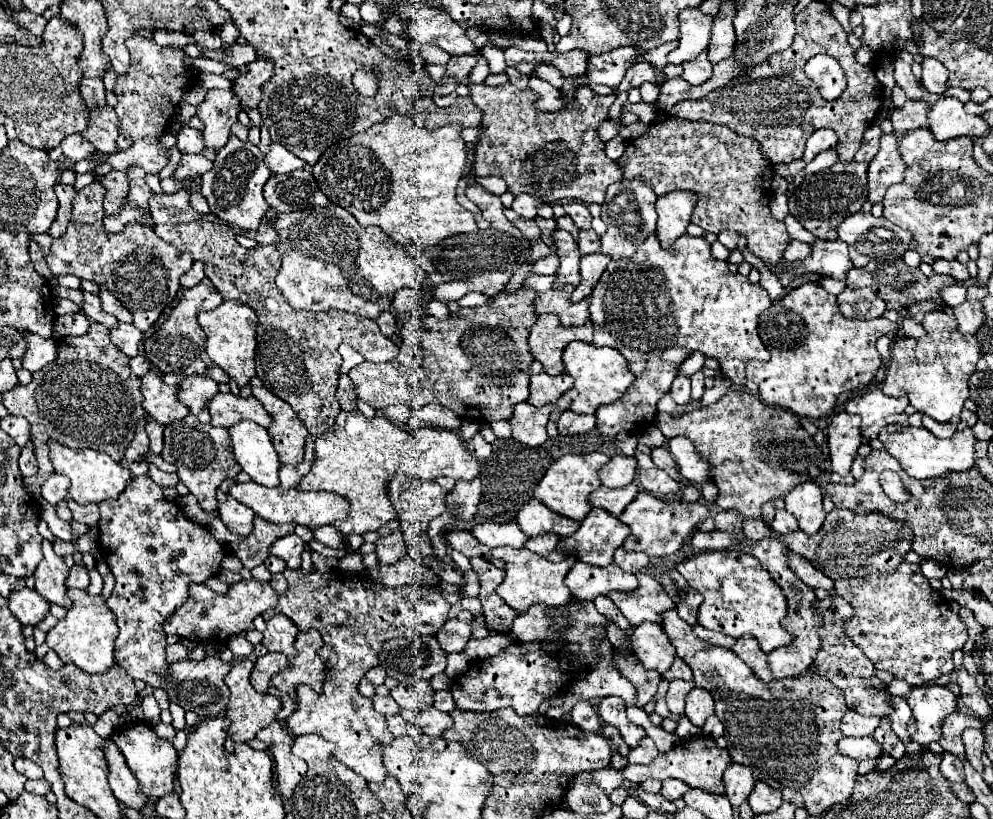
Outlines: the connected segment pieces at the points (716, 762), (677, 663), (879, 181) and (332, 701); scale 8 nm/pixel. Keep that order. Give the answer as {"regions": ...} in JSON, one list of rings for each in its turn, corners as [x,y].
{"regions":[[[[696,736],[696,738],[686,738],[682,740],[682,744],[678,744],[676,748],[672,748],[666,754],[658,754],[652,764],[632,764],[628,762],[626,768],[622,770],[622,778],[630,780],[634,784],[640,784],[648,778],[656,778],[656,780],[666,780],[666,778],[678,778],[682,782],[686,782],[690,788],[700,788],[704,792],[712,792],[712,794],[724,794],[724,784],[722,784],[722,774],[730,764],[730,754],[720,748],[716,744],[714,738],[710,736]]],[[[676,656],[672,668],[670,668],[662,678],[666,678],[666,680],[676,680],[676,678],[680,678],[680,680],[692,680],[692,670],[688,668],[688,664],[684,664],[684,662]]],[[[884,134],[880,140],[880,152],[868,166],[868,200],[872,204],[884,198],[888,186],[902,182],[906,164],[898,154],[898,142],[894,134]]],[[[286,568],[284,578],[288,580],[288,590],[278,598],[278,606],[272,608],[272,614],[288,616],[300,630],[306,630],[306,632],[312,628],[318,630],[324,640],[324,646],[318,650],[318,654],[324,658],[324,662],[328,666],[322,700],[318,700],[318,702],[302,702],[300,700],[296,712],[286,720],[288,730],[292,734],[320,734],[320,736],[324,736],[326,740],[336,744],[336,758],[342,764],[356,770],[366,782],[382,782],[388,774],[382,764],[382,748],[394,736],[386,728],[386,718],[380,716],[372,708],[372,700],[358,692],[358,684],[372,666],[378,666],[380,648],[388,638],[412,638],[416,634],[422,634],[422,636],[436,634],[444,626],[444,622],[448,618],[450,604],[438,590],[440,578],[428,568],[424,568],[422,576],[416,578],[416,580],[426,578],[428,586],[406,584],[406,586],[398,586],[398,588],[386,588],[386,586],[366,580],[364,576],[348,576],[346,572],[340,572],[340,570],[334,570],[334,572],[312,570],[312,574],[304,574],[302,570]]]]}

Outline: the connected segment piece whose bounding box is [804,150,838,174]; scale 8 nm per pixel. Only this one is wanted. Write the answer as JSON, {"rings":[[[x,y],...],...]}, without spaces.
{"rings":[[[834,150],[822,152],[822,154],[818,154],[818,156],[816,156],[812,162],[808,162],[808,164],[804,166],[804,172],[806,172],[806,174],[820,172],[820,170],[824,170],[824,168],[832,166],[836,160],[838,160],[838,158],[836,158],[836,152],[834,152]]]}

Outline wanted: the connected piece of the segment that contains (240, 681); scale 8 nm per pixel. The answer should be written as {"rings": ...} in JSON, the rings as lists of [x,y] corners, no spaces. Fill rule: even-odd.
{"rings":[[[244,658],[242,662],[236,662],[230,670],[230,674],[226,676],[226,684],[230,688],[230,704],[226,708],[226,716],[232,720],[230,728],[228,728],[228,738],[226,738],[226,750],[232,750],[234,742],[248,742],[256,736],[258,730],[270,726],[270,722],[276,720],[276,712],[282,708],[280,698],[272,696],[272,694],[260,694],[252,688],[250,684],[250,672],[254,668],[252,658]]]}

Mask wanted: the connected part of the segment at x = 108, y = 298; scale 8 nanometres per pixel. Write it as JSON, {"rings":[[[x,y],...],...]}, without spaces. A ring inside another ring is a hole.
{"rings":[[[100,286],[100,300],[102,300],[102,308],[110,314],[114,314],[120,322],[132,322],[132,314],[124,308],[124,304],[112,296],[112,292],[108,292],[104,286]]]}

